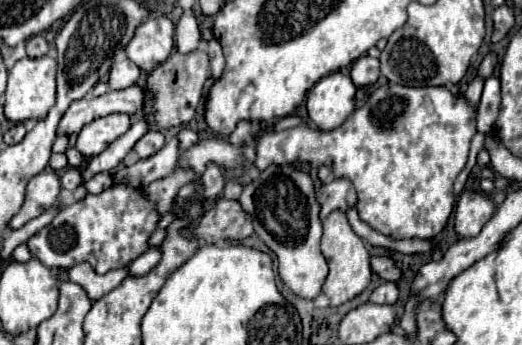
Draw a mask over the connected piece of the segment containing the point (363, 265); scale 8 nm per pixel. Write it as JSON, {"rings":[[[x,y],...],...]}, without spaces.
{"rings":[[[341,210],[331,212],[323,220],[323,238],[321,238],[321,250],[329,264],[329,276],[323,284],[323,292],[331,298],[331,306],[341,306],[343,302],[355,298],[361,294],[367,284],[371,282],[371,264],[369,264],[369,250],[365,248],[365,242],[353,232],[353,228],[347,222],[347,216]]]}

